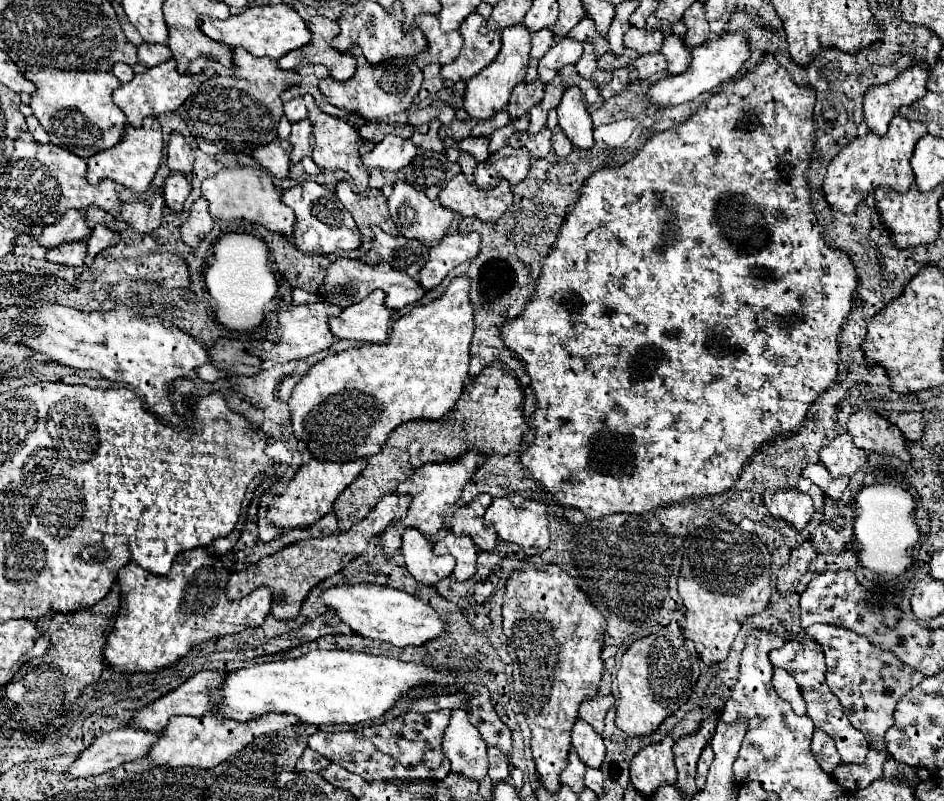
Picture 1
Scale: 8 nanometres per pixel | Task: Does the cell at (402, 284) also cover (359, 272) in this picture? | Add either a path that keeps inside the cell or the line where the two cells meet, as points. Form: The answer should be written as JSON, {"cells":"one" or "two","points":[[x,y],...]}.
{"cells":"one","points":[[402,283]]}

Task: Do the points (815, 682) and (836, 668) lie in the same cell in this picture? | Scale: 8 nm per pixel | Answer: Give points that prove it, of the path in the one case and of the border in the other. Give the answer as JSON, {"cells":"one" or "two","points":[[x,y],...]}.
{"cells":"two","points":[[808,638],[814,639],[821,646],[827,666],[825,673],[827,685],[831,689],[832,694],[839,698],[852,724]]}

